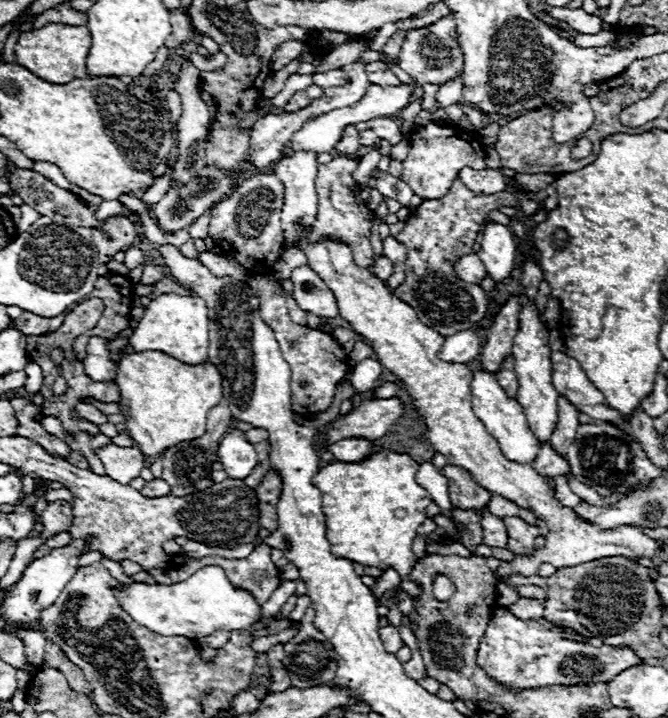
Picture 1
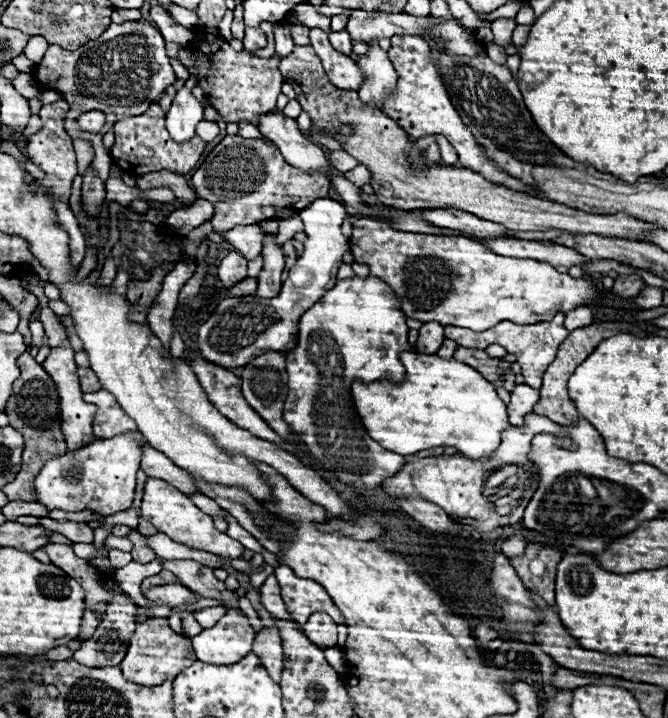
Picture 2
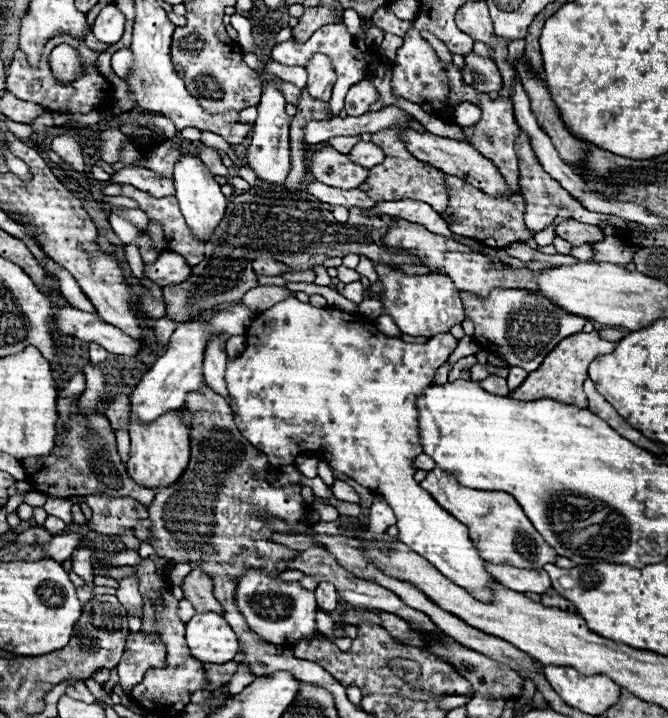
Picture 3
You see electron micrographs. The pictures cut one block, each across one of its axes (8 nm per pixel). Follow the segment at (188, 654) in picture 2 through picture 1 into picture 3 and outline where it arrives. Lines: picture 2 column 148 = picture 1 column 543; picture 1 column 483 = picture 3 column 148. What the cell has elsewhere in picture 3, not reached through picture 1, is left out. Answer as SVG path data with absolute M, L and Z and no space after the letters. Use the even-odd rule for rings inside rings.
M142 632L128 636L124 656L116 666L118 684L122 692L130 692L130 688L142 682L142 676L150 668L162 668L166 658L166 646L152 636L142 636Z

